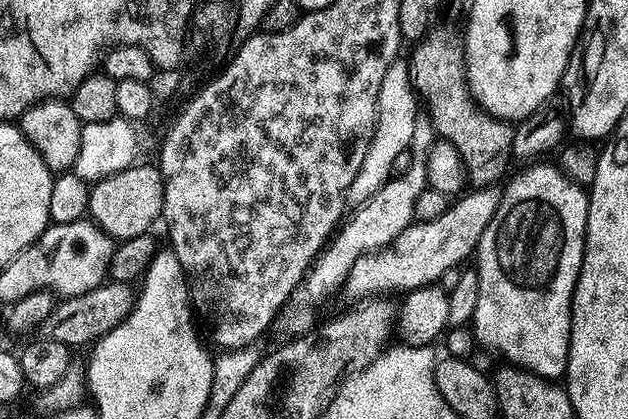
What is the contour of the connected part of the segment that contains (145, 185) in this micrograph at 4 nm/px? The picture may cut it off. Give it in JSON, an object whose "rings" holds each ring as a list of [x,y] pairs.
{"rings":[[[134,163],[115,175],[107,175],[102,181],[92,182],[88,216],[102,232],[118,242],[149,233],[162,216],[165,186],[161,183],[160,168],[149,164],[153,163]]]}

